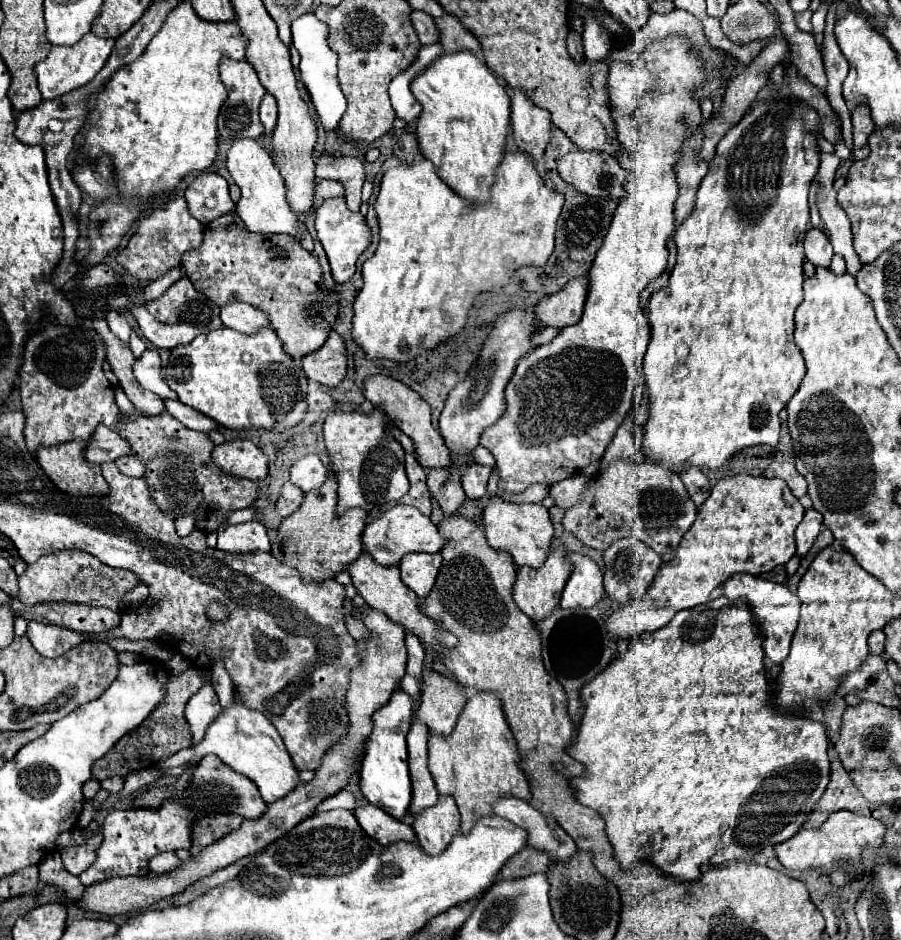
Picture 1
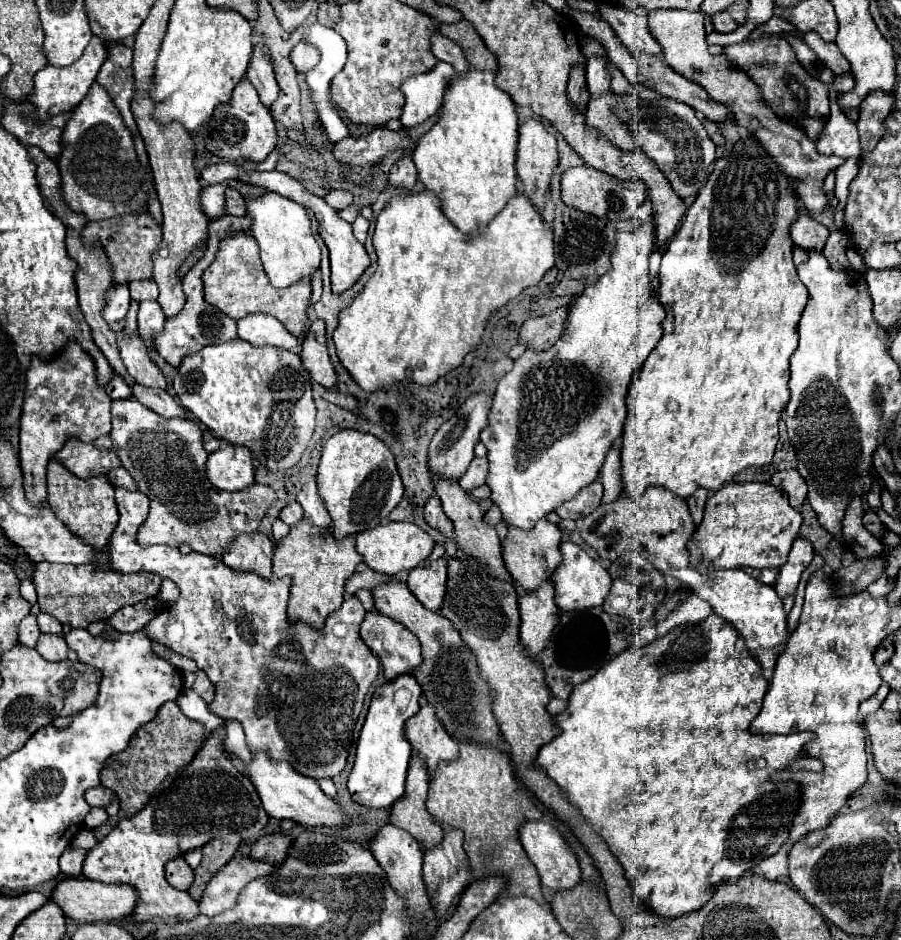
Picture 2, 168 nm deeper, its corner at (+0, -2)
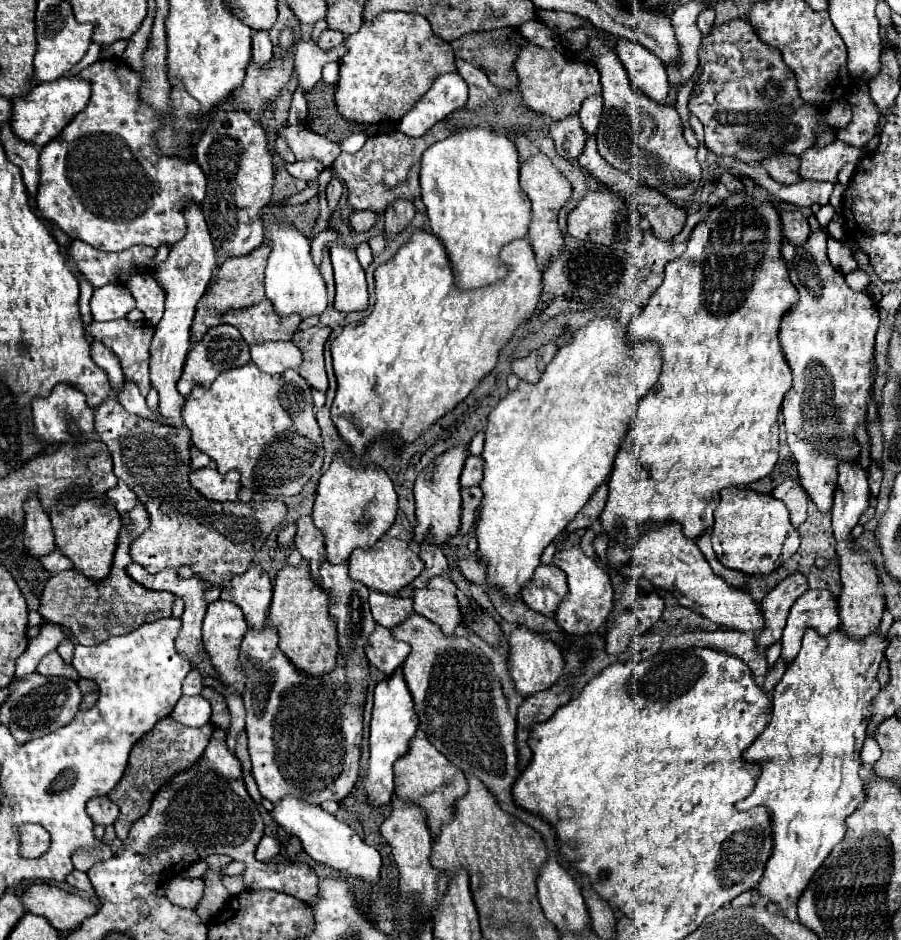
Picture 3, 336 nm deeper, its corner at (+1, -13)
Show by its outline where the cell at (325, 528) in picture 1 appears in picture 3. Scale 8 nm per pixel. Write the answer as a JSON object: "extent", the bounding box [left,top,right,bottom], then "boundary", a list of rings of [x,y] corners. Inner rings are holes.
{"extent":[268,558,340,676],"boundary":[[[306,558],[298,566],[284,566],[276,574],[274,598],[272,598],[268,620],[272,624],[276,624],[276,630],[278,630],[278,636],[280,636],[280,642],[278,642],[280,650],[302,672],[316,676],[316,674],[326,674],[336,666],[336,654],[338,654],[340,646],[338,646],[338,636],[336,636],[336,618],[332,618],[332,614],[330,614],[330,594],[314,582],[314,578],[310,574],[310,562]]]}

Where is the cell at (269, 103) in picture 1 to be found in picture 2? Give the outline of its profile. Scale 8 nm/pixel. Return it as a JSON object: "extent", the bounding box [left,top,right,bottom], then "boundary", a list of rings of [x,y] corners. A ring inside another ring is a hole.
{"extent":[247,43,279,107],"boundary":[[[257,43],[253,49],[253,57],[247,69],[247,79],[255,85],[261,103],[265,103],[267,107],[277,99],[279,95],[279,87],[273,75],[273,65],[269,63],[269,55],[265,53],[265,49],[261,49],[263,45]]]}

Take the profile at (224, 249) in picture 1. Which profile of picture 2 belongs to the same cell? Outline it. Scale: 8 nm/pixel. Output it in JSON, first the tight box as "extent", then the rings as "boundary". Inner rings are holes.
{"extent":[203,233,311,337],"boundary":[[[231,233],[227,239],[223,239],[219,243],[215,261],[203,273],[203,283],[205,283],[205,301],[233,319],[241,319],[251,313],[263,313],[279,319],[283,327],[295,337],[303,337],[307,331],[305,313],[311,297],[311,283],[299,281],[289,289],[281,291],[273,289],[273,285],[269,285],[269,279],[265,277],[257,243],[253,241],[251,235]]]}

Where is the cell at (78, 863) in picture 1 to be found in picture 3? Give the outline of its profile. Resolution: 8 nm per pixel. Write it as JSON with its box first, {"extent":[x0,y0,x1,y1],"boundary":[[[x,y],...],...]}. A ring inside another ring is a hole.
{"extent":[66,870,92,890],"boundary":[[[80,870],[70,872],[68,878],[66,878],[66,882],[72,884],[72,886],[76,886],[76,888],[80,888],[80,890],[90,890],[90,888],[92,888],[92,884],[90,884],[86,872],[80,872]]]}

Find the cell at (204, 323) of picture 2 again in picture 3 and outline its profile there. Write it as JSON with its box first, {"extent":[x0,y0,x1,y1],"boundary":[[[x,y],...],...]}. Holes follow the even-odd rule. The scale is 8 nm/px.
{"extent":[178,324,250,396],"boundary":[[[220,324],[220,326],[214,326],[210,328],[202,340],[198,342],[192,342],[190,350],[188,350],[188,356],[186,356],[186,362],[184,362],[184,368],[182,368],[182,376],[178,380],[178,390],[188,396],[188,392],[196,386],[196,384],[202,384],[202,386],[210,386],[214,382],[214,378],[222,372],[222,370],[228,370],[228,368],[236,368],[236,366],[242,366],[250,362],[250,352],[248,352],[248,344],[246,340],[240,336],[240,332],[234,328],[234,326],[228,326],[228,324]]]}

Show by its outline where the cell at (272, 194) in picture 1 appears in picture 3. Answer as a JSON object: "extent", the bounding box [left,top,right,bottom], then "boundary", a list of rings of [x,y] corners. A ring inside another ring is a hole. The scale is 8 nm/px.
{"extent":[266,220,328,318],"boundary":[[[274,220],[268,230],[268,244],[270,244],[270,256],[266,264],[266,298],[274,304],[274,310],[280,316],[288,314],[300,314],[302,318],[312,314],[322,314],[328,306],[326,302],[326,286],[324,278],[320,274],[320,268],[314,264],[310,254],[310,240],[308,236],[298,230],[294,224],[286,220]]]}

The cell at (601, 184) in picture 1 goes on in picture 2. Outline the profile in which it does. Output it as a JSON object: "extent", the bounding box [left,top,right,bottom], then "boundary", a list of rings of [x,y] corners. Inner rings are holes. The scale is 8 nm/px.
{"extent":[561,165,647,221],"boundary":[[[583,165],[583,167],[571,167],[563,173],[561,199],[567,207],[579,209],[583,213],[589,213],[589,215],[595,215],[601,219],[607,219],[607,215],[613,211],[613,219],[609,219],[609,221],[629,221],[635,217],[637,207],[647,199],[647,189],[641,183],[637,183],[637,185],[623,183],[623,181],[617,181],[615,177],[609,177],[607,173],[601,173],[593,167]]]}

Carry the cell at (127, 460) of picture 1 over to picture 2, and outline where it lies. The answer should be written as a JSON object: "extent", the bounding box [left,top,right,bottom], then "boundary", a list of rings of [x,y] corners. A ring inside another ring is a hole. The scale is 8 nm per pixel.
{"extent":[107,467,137,491],"boundary":[[[123,467],[109,471],[109,473],[107,473],[107,479],[109,479],[109,483],[111,483],[113,487],[125,487],[125,489],[129,489],[129,491],[135,491],[135,489],[137,489],[133,477],[131,477]]]}

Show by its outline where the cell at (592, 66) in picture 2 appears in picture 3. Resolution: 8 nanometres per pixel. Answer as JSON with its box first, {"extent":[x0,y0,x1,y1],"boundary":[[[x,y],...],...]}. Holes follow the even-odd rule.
{"extent":[580,96,602,134],"boundary":[[[588,96],[580,108],[580,122],[586,134],[594,134],[602,114],[602,96]]]}

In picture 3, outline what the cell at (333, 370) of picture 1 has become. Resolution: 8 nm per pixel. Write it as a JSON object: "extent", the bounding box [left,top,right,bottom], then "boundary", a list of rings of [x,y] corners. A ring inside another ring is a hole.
{"extent":[292,326,330,392],"boundary":[[[312,326],[296,332],[292,338],[292,342],[302,352],[302,366],[298,368],[298,374],[306,378],[306,382],[320,392],[328,390],[328,378],[326,378],[324,356],[322,356],[328,336],[330,336],[330,328]]]}

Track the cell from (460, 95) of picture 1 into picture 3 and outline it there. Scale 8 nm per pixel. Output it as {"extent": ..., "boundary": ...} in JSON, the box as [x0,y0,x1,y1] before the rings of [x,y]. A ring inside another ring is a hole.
{"extent":[420,128,530,290],"boundary":[[[466,128],[450,134],[442,142],[432,144],[420,162],[420,188],[426,206],[430,228],[448,250],[452,268],[456,272],[456,286],[470,290],[496,282],[508,270],[498,262],[498,252],[504,244],[528,236],[530,202],[518,184],[518,150],[512,138],[494,128]]]}

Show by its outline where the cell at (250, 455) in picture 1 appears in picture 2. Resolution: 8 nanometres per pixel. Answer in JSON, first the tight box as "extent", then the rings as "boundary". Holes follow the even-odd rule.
{"extent":[205,447,255,491],"boundary":[[[221,447],[219,451],[211,453],[205,471],[209,481],[223,491],[241,491],[255,483],[253,459],[249,449],[241,447]]]}

